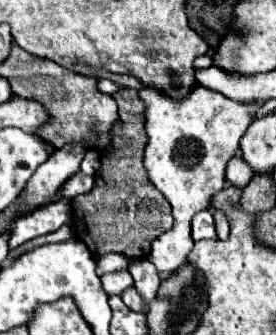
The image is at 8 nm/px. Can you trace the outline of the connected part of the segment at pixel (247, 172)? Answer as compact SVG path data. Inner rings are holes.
M237 153L229 163L227 163L227 181L231 185L237 185L237 187L245 187L249 185L253 177L253 169L245 163L245 159Z

